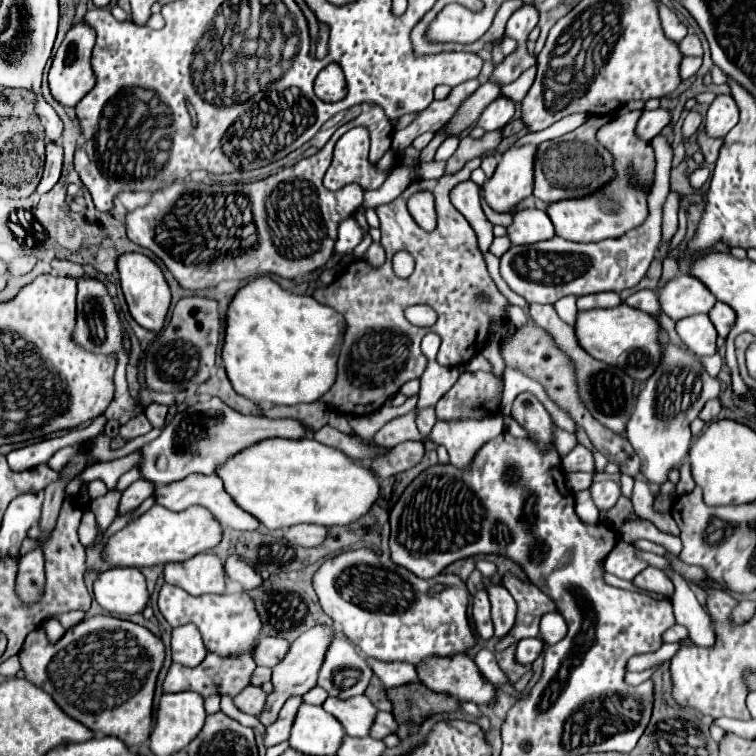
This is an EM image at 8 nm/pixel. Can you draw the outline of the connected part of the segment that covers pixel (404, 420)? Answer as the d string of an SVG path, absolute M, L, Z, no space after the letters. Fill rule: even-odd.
M410 412L406 416L398 416L398 418L390 420L386 426L382 426L376 432L376 436L372 440L382 446L396 446L406 440L424 440L416 428L416 414L418 412Z

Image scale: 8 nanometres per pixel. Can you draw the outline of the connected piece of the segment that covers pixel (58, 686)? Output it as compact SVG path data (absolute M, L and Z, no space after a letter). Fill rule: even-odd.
M114 616L86 618L78 626L70 628L56 644L46 640L42 628L32 630L18 652L26 680L46 690L70 718L88 726L92 732L96 732L96 736L116 736L126 746L136 746L150 736L154 690L158 674L164 666L164 656L162 640L156 638L148 628Z

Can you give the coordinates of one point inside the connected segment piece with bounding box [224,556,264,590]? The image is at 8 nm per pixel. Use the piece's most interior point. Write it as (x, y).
(236, 569)

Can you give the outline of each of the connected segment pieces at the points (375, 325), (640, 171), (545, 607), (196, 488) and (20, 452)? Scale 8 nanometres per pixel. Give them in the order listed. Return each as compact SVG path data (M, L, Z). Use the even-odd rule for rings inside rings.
M474 158L460 172L438 180L416 180L392 204L378 206L382 246L386 250L384 266L374 270L366 262L352 262L328 288L314 292L320 304L338 310L348 324L338 358L336 382L322 396L322 402L332 404L338 412L372 414L384 406L402 384L420 378L428 364L420 350L420 340L426 332L436 332L442 338L438 362L442 366L458 366L466 364L480 350L484 338L478 338L478 330L488 330L492 318L506 318L502 308L508 300L488 276L474 230L448 198L448 192L458 182L468 180L480 162L480 158ZM416 192L430 192L436 200L438 224L432 232L422 230L408 212L408 198ZM402 250L416 260L416 268L408 278L398 278L392 270L392 258ZM412 304L432 306L438 314L438 322L430 328L412 326L404 316L404 310Z
M642 110L624 112L624 114L618 114L614 120L606 122L606 124L598 130L598 134L596 134L598 142L600 142L606 150L610 150L610 154L612 154L612 158L614 158L614 172L616 172L616 178L614 178L612 182L608 182L608 184L606 184L606 186L608 186L608 196L604 196L604 192L594 192L594 194L588 194L586 198L568 198L568 200L562 200L562 202L554 202L554 204L550 204L546 212L548 212L548 216L550 216L550 220L552 220L554 228L556 228L556 236L560 236L560 238L564 238L564 240L572 240L572 242L600 242L600 240L606 240L606 238L618 238L618 236L626 234L628 230L632 230L632 228L640 226L640 224L646 220L646 216L648 216L648 202L646 202L646 198L648 198L648 192L650 192L650 188L652 188L652 184L654 184L654 166L656 166L656 158L654 158L654 150L652 150L652 146L650 146L646 140L642 140L642 138L638 138L638 136L636 136L636 124L638 124L640 116L642 116ZM602 196L604 196L604 198L608 198L608 200L612 200L612 212L606 212Z
M512 574L504 576L504 588L514 596L516 604L518 604L518 616L516 616L516 624L510 630L510 634L496 646L496 650L504 650L508 644L518 642L522 638L528 636L538 636L538 624L540 618L550 612L556 610L554 602L542 594L534 584L530 582L522 582L518 578L514 578Z
M192 474L190 478L184 478L184 480L178 480L178 482L172 482L172 484L166 484L166 486L156 486L156 502L162 504L164 508L168 510L174 510L174 512L180 512L180 510L186 510L190 506L204 506L208 508L214 518L218 518L218 522L222 522L222 526L226 528L234 528L234 530L240 530L240 532L250 532L250 530L256 530L260 526L258 518L254 518L252 514L246 514L246 510L242 510L232 498L230 494L226 494L224 486L222 486L222 480L218 480L218 474Z
M98 416L96 420L92 420L90 426L82 428L82 430L70 430L64 436L48 438L48 440L42 440L42 442L18 448L18 450L14 450L14 452L10 452L6 456L8 466L14 472L22 472L22 470L30 470L34 466L46 464L54 456L54 452L58 452L60 448L64 448L64 446L76 446L78 442L82 442L86 438L98 436L104 430L104 424L106 424L106 418Z

